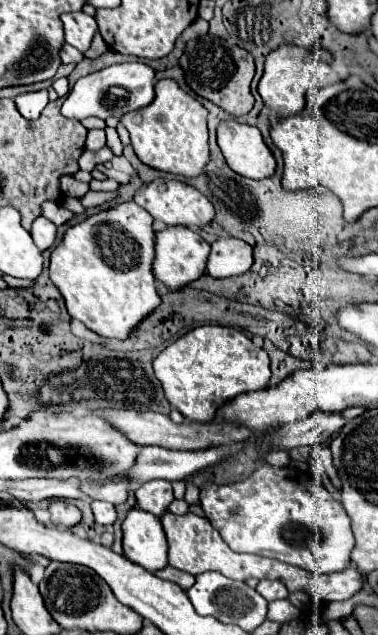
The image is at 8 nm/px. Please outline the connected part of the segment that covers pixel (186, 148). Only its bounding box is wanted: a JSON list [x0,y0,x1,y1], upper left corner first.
[121,79,209,177]

